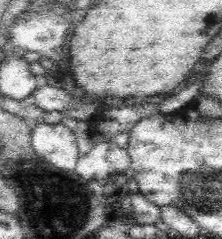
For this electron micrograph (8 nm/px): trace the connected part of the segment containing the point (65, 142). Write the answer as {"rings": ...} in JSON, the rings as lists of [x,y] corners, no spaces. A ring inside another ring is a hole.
{"rings":[[[37,124],[33,129],[31,147],[46,162],[61,171],[74,171],[81,155],[75,134],[64,124]]]}

